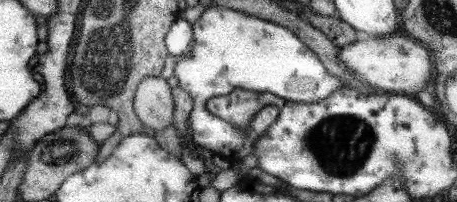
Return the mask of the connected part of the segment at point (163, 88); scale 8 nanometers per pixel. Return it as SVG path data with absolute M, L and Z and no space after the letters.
M147 75L135 93L134 110L139 120L154 132L174 125L173 89L167 80Z

